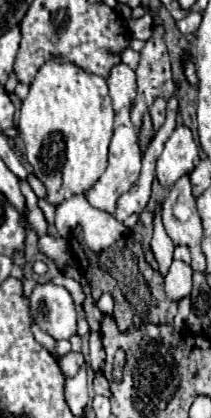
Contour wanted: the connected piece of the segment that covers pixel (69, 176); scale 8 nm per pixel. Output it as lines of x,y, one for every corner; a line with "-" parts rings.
52,57
38,69
38,75
30,85
30,93
22,101
18,129
26,145
26,161
34,167
34,175
46,185
46,199
50,203
58,205
72,195
86,193
107,168
110,137
114,131
114,107
106,79
84,71
62,57

